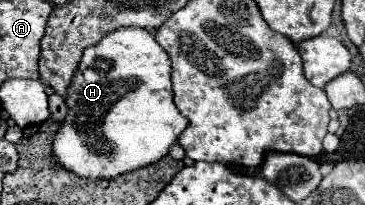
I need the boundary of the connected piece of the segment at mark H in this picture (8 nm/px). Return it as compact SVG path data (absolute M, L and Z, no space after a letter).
M118 28L116 32L104 36L98 44L86 48L72 78L72 86L66 90L68 114L52 140L52 156L56 158L58 166L76 174L78 178L114 180L156 164L168 156L184 128L188 128L188 120L172 102L170 72L170 56L154 40L154 34L142 28Z

